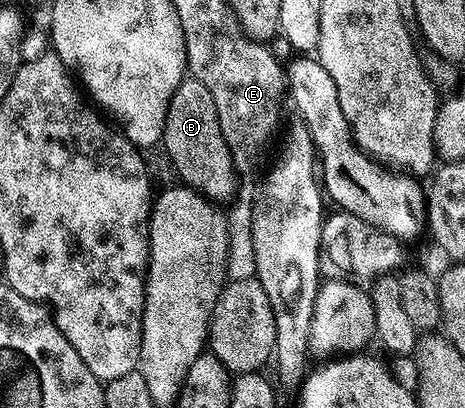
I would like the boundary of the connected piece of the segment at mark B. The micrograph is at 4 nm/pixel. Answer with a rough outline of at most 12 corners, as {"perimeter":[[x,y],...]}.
{"perimeter":[[185,78],[168,103],[162,148],[181,181],[212,202],[238,173],[214,98]]}

